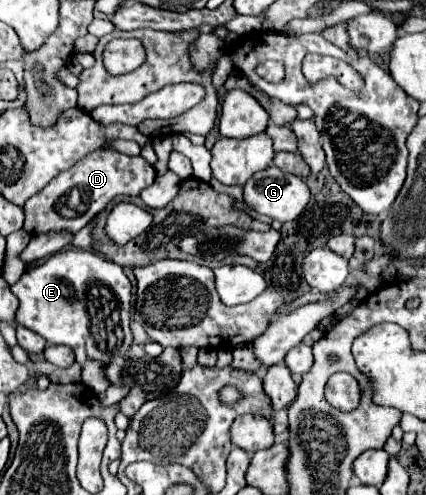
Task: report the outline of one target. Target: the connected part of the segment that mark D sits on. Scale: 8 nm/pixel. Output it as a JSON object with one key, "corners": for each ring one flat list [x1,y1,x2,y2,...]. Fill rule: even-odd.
{"corners":[[93,150,93,154,87,154,81,162,71,166,69,170,63,170,53,178,39,194,31,196,25,206,25,224,23,228,29,234,45,234,45,232,61,232,71,230,73,234,79,232,87,222,91,222,93,216,97,216,115,196,139,196,143,188,151,186,157,172,143,156,125,156,115,150],[77,188,79,202,71,202,69,194]]}

